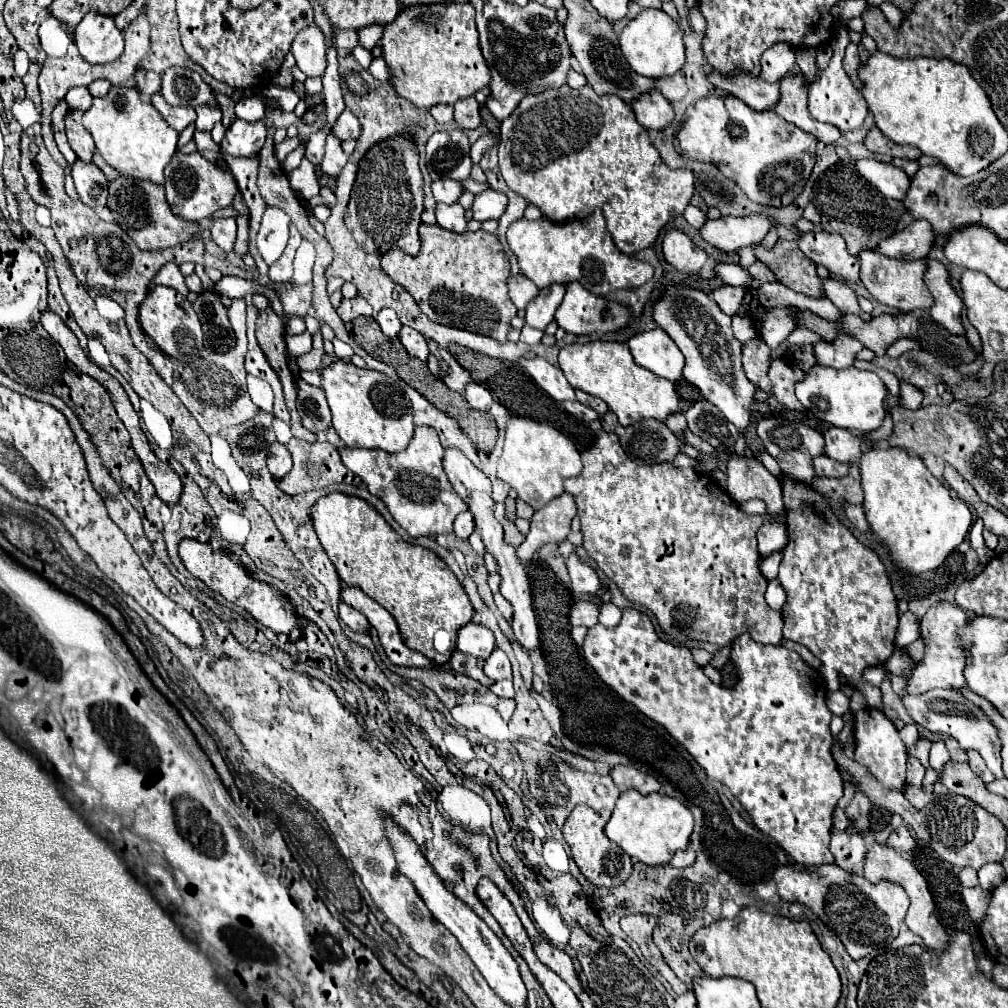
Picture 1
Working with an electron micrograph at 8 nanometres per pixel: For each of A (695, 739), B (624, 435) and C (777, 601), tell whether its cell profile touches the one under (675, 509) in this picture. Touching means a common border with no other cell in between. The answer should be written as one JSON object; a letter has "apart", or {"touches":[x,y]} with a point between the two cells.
{"A":{"touches":[755,640]},"B":{"touches":[622,447]},"C":{"touches":[766,600]}}

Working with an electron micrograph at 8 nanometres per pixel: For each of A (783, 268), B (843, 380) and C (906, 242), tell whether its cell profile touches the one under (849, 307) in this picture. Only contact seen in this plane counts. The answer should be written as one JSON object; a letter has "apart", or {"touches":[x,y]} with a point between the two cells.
{"A":{"touches":[823,287]},"B":"apart","C":"apart"}

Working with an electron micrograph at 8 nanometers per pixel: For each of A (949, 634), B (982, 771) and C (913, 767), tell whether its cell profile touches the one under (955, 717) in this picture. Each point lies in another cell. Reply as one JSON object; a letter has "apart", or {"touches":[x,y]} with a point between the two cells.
{"A":{"touches":[930,690]},"B":{"touches":[983,761]},"C":"apart"}

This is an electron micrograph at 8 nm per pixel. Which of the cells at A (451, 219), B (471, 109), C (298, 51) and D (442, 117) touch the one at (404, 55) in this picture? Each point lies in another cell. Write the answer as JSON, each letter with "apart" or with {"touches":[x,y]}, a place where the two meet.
{"A":"apart","B":{"touches":[463,97]},"C":"apart","D":{"touches":[441,103]}}

